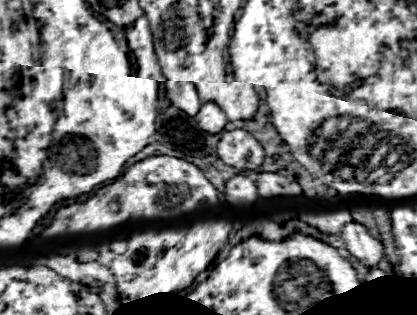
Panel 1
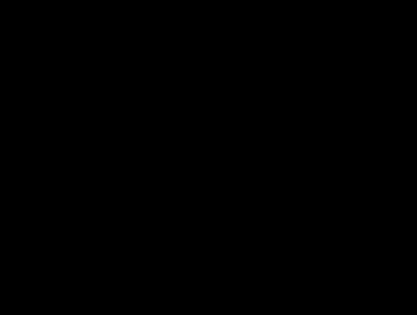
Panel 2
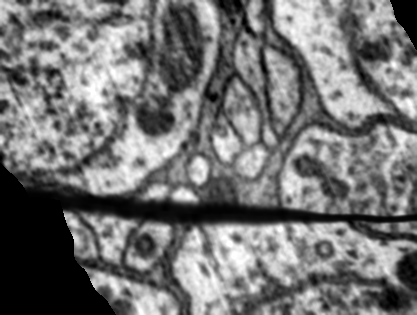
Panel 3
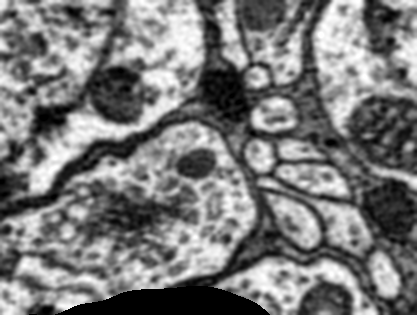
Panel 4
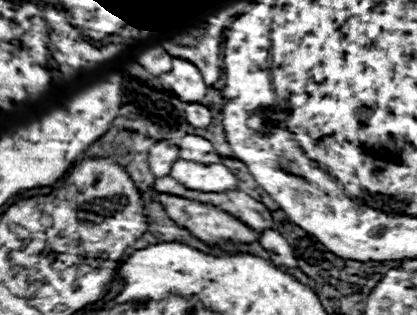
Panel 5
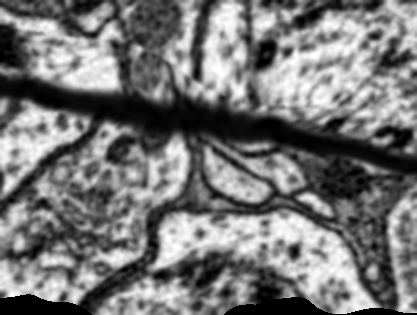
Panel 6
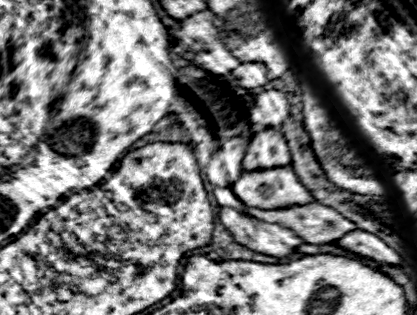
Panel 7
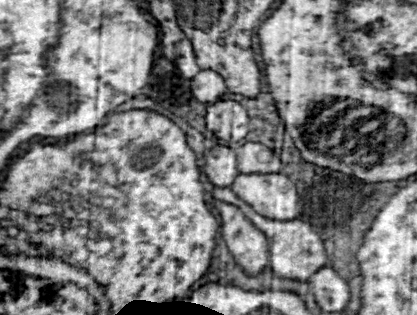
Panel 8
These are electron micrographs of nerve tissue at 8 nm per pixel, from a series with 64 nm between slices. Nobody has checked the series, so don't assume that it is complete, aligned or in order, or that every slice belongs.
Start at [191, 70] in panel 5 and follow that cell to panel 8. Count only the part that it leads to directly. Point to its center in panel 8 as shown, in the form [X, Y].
[210, 86]

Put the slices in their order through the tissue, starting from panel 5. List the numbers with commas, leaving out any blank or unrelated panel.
5, 3, 6, 7, 4, 1, 8

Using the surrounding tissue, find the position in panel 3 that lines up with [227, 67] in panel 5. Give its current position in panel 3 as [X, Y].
[140, 185]

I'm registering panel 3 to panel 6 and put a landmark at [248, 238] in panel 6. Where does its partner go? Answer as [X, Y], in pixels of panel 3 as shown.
[333, 38]

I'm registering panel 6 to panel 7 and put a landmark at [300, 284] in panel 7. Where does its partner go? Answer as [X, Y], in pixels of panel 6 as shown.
[274, 238]

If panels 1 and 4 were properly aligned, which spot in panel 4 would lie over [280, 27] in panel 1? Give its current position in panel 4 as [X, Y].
[364, 21]

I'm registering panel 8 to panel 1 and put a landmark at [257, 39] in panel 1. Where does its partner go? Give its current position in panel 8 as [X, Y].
[281, 38]

